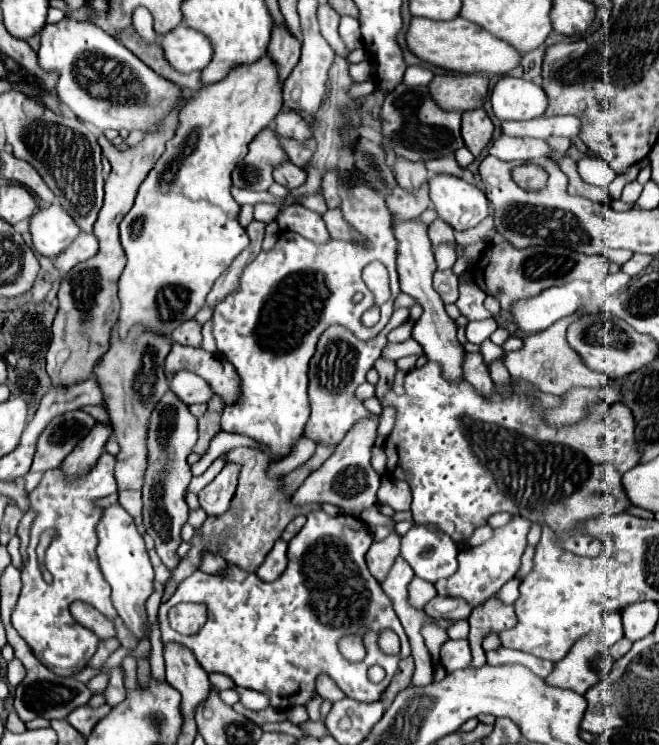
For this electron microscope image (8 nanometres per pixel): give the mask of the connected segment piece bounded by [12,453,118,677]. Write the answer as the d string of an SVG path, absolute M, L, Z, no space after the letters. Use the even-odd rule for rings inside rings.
M102 453L96 467L78 481L68 481L62 477L60 469L46 471L40 485L28 495L30 509L36 513L36 519L30 529L28 543L28 559L22 563L22 591L16 607L12 611L12 625L18 635L30 645L32 653L40 663L44 663L50 671L62 677L70 677L82 671L88 659L96 653L98 637L92 635L90 629L76 623L70 615L70 605L74 601L82 601L94 605L106 619L116 619L116 609L112 605L111 588L96 559L96 525L102 519L104 509L96 505L100 497L116 493L116 477L114 477L116 459L110 453ZM46 529L56 529L58 537L46 549L44 565L52 573L52 583L46 583L40 573L36 545Z

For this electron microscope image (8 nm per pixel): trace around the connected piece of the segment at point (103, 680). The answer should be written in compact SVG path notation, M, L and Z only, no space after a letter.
M98 673L96 677L92 677L88 681L88 689L92 693L102 693L106 689L106 685L108 685L108 673Z

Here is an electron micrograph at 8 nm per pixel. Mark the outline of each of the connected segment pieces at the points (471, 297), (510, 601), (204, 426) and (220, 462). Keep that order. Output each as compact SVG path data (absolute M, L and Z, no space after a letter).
M472 281L462 283L460 285L460 297L456 301L456 307L460 309L460 313L468 319L468 321L480 321L480 319L488 319L492 317L490 311L484 309L484 297L486 293Z
M512 579L512 581L508 581L500 591L498 591L498 595L496 595L496 599L500 601L500 603L504 603L504 605L514 605L514 601L518 599L518 585L520 585L520 581L518 579Z
M212 395L208 401L208 409L206 413L198 419L198 443L194 445L194 453L204 455L204 451L210 445L210 439L220 431L220 411L222 411L224 403L218 395Z
M216 459L200 477L194 477L192 481L190 481L190 487L188 487L188 491L192 491L192 493L200 493L220 471L222 471L222 467L224 467L224 459Z

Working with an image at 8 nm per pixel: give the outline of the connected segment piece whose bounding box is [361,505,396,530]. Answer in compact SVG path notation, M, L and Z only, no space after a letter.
M373 505L361 513L361 519L369 526L377 524L388 524L394 530L395 524L390 517L382 515L378 509Z

